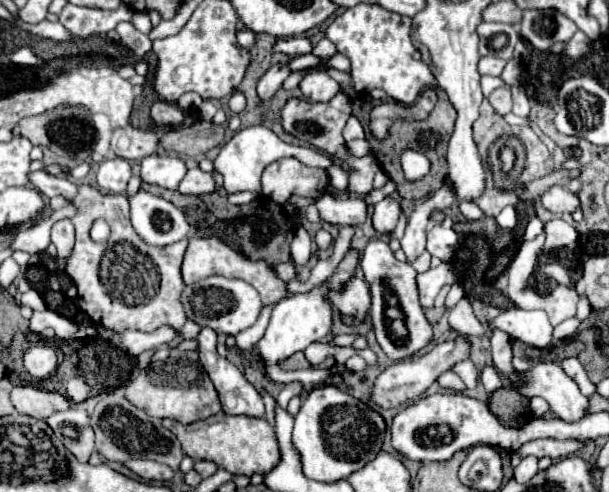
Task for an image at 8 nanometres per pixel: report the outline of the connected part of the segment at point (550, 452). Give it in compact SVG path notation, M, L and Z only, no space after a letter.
M536 439L536 441L528 441L526 445L522 445L518 449L520 457L528 457L534 455L538 459L542 457L550 457L550 459L560 459L560 457L568 457L572 455L576 449L580 449L584 443L580 441L556 441L556 439Z

